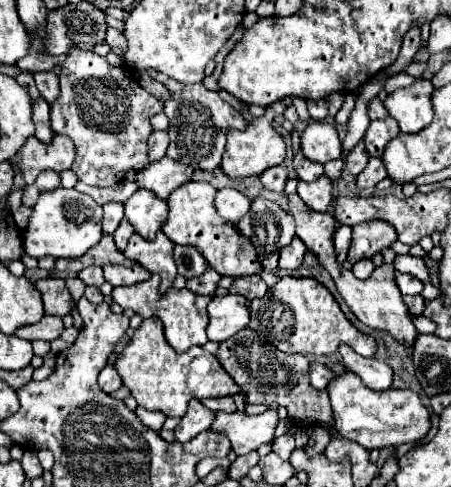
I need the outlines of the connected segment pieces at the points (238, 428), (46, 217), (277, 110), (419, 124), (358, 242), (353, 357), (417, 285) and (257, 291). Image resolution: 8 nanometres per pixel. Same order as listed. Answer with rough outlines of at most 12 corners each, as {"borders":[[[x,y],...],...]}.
{"borders":[[[277,410],[217,412],[211,428],[235,454],[269,444]],[[75,188],[43,192],[23,250],[77,258],[101,240],[101,206]],[[287,97],[227,132],[221,168],[231,178],[261,174],[285,160],[273,120],[292,106]],[[431,80],[387,96],[385,108],[401,132],[431,124]],[[385,220],[353,226],[347,260],[371,258],[397,240]],[[341,344],[347,370],[371,390],[391,388],[393,370],[377,358],[365,358]],[[395,270],[401,294],[421,294],[423,282]],[[259,274],[235,278],[229,292],[251,302],[267,292]]]}

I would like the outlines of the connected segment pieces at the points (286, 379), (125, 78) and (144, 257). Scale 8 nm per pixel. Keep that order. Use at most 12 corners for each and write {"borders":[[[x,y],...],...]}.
{"borders":[[[243,328],[217,360],[247,402],[331,426],[309,360]],[[71,46],[51,130],[71,170],[111,186],[149,164],[163,102]],[[133,234],[123,254],[161,276],[165,294],[177,276],[173,246]]]}

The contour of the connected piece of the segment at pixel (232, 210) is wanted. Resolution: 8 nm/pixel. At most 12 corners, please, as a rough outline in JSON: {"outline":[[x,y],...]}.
{"outline":[[233,188],[217,190],[215,208],[227,222],[247,214],[251,200]]}

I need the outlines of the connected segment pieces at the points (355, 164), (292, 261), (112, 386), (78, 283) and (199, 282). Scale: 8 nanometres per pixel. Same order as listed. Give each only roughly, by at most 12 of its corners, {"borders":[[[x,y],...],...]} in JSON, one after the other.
{"borders":[[[363,140],[347,154],[347,170],[353,176],[367,166],[369,154]],[[295,236],[281,250],[279,268],[295,270],[307,246]],[[113,364],[101,370],[99,386],[111,394],[123,386]],[[67,278],[71,298],[83,296],[85,284],[81,278]],[[209,268],[205,274],[187,280],[197,294],[215,296],[221,276]]]}

